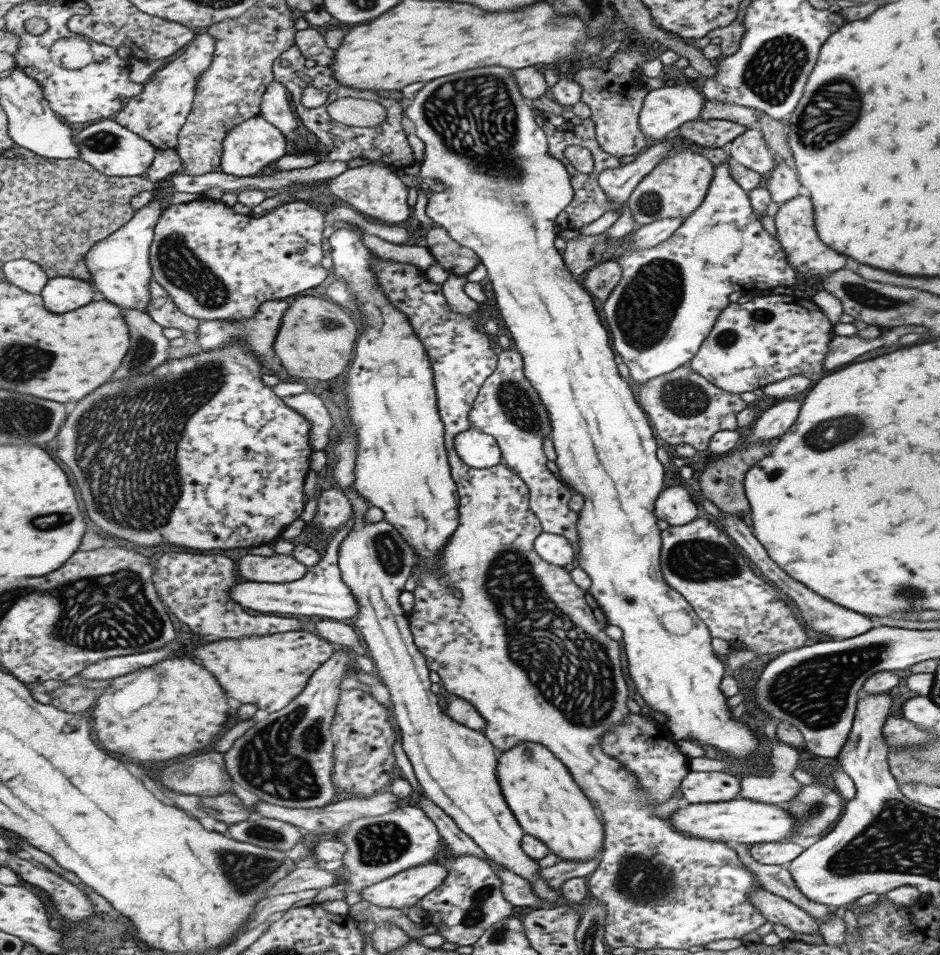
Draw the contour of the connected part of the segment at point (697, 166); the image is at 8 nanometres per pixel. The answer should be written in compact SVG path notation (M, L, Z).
M690 150L675 153L673 157L658 163L649 174L645 175L628 196L625 206L631 211L631 216L637 227L661 220L663 218L685 218L689 216L700 204L707 192L707 187L713 178L714 166L703 155Z

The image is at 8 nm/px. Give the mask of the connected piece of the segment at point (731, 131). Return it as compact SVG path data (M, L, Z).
M694 119L679 126L675 132L679 137L690 140L696 145L708 149L721 149L746 130L747 127L743 127L734 121L713 119L703 122L703 120Z

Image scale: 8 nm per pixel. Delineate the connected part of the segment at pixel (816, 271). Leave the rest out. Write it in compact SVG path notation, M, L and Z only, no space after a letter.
M797 195L795 198L790 198L778 206L773 219L777 234L776 240L779 242L781 250L786 254L788 265L797 273L825 277L845 266L847 258L843 254L827 250L825 244L821 244L821 240L817 238L813 207L809 196Z

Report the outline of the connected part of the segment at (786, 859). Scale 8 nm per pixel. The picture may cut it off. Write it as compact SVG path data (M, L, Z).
M790 840L753 844L750 856L759 864L787 866L803 848Z

